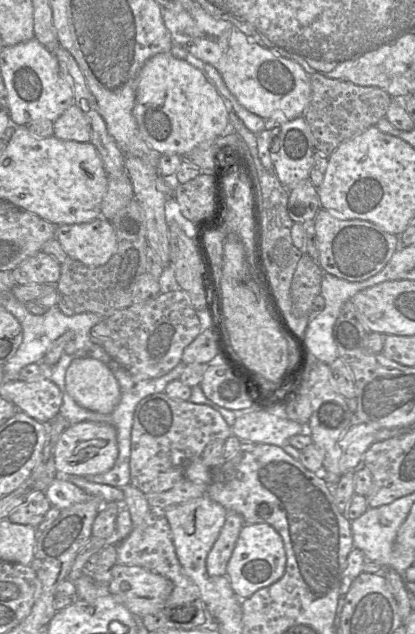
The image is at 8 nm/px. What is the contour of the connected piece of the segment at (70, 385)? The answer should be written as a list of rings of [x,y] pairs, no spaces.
[[[91,357],[72,361],[66,371],[65,388],[80,406],[101,414],[110,414],[122,394],[111,369]]]

